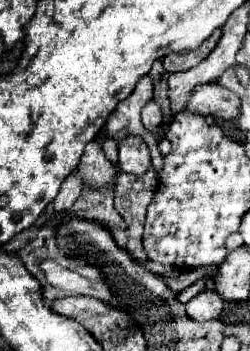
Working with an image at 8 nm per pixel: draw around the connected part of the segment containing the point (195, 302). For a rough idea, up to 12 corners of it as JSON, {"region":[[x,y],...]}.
{"region":[[202,291],[188,301],[194,321],[220,317],[224,301],[218,293]]}

